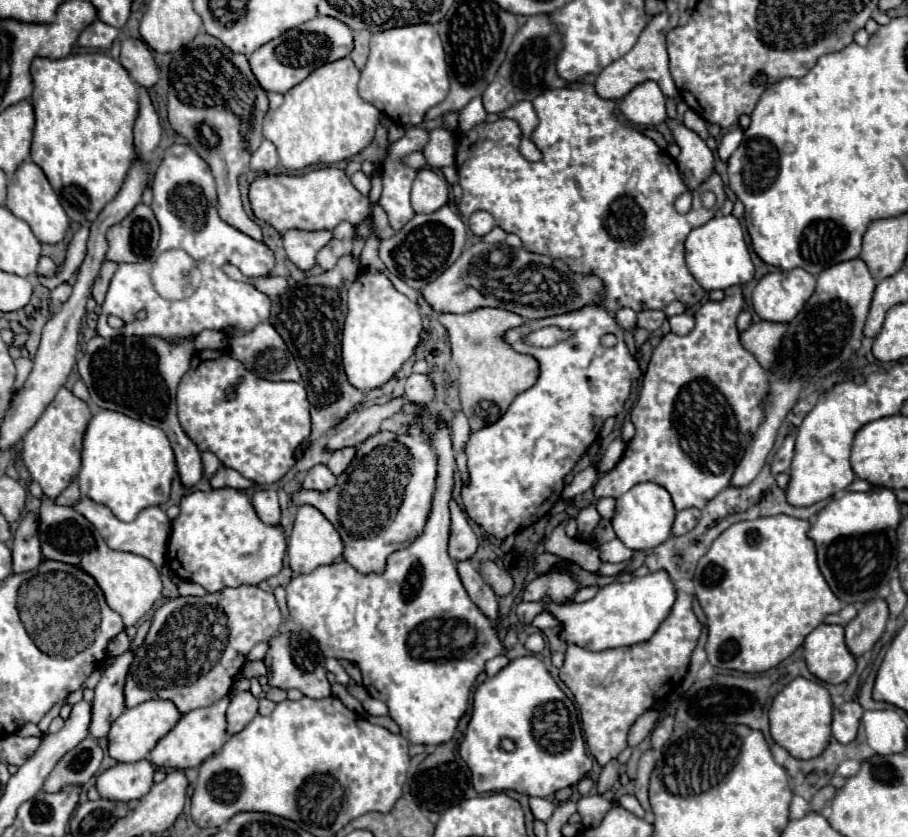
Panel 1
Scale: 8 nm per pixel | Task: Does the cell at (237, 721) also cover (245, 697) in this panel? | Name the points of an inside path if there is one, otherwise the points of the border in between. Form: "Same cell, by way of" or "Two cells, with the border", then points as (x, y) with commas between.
Same cell, by way of (234, 709)

